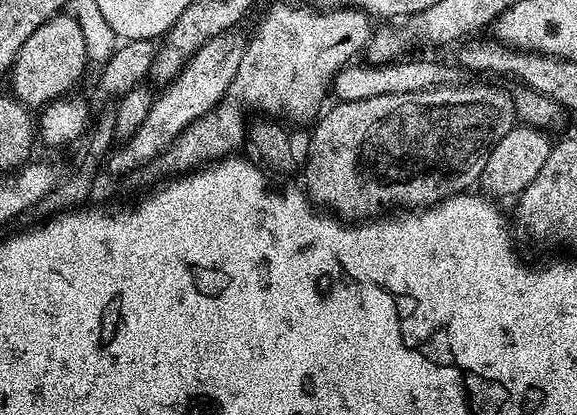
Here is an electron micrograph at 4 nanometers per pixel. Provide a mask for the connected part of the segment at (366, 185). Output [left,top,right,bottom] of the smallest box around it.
[303,83,515,221]

